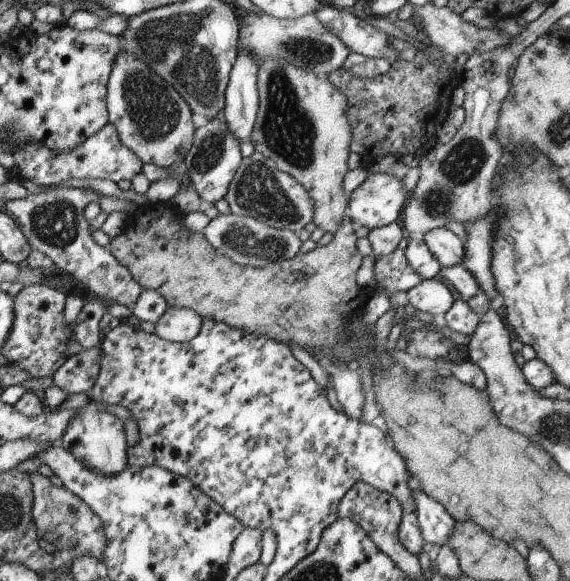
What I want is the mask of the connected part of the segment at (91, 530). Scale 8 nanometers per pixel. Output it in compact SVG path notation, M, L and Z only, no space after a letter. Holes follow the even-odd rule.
M34 471L29 473L30 488L33 494L32 522L36 529L38 540L43 540L54 547L55 555L64 551L69 559L66 565L69 565L74 558L78 556L92 556L96 562L100 560L100 554L106 546L106 538L102 532L100 518L98 518L78 497L74 496L70 490L64 487L54 486L50 479ZM46 534L52 534L52 539L47 539Z

